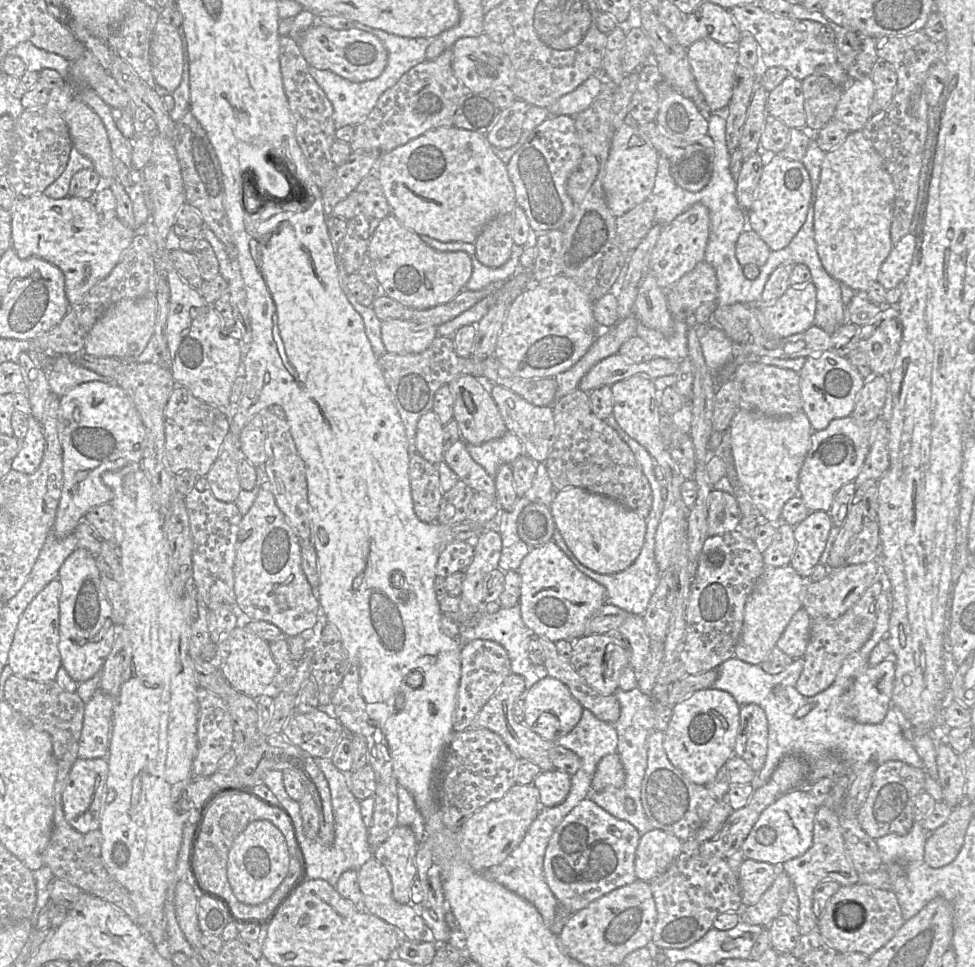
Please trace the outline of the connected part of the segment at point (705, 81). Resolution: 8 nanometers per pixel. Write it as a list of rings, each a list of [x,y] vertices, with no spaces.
[[[705,38],[691,44],[687,48],[687,55],[696,85],[710,111],[716,113],[725,110],[733,94],[735,70],[739,63],[736,46]]]

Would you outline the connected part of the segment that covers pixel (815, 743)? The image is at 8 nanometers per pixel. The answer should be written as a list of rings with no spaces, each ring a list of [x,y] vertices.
[[[890,597],[889,604],[882,604],[881,609],[877,607],[876,624],[871,636],[865,644],[856,652],[848,656],[842,664],[835,681],[826,690],[814,696],[804,696],[796,689],[796,683],[803,670],[802,659],[793,659],[792,663],[777,674],[764,672],[759,665],[745,663],[735,657],[730,658],[718,666],[718,677],[712,688],[728,692],[740,705],[756,704],[765,713],[768,722],[768,747],[763,768],[756,773],[754,780],[750,783],[755,789],[764,785],[771,777],[776,766],[782,758],[787,755],[798,755],[808,765],[806,783],[813,784],[822,778],[835,779],[840,775],[854,775],[862,766],[868,762],[883,764],[887,761],[898,760],[916,768],[923,769],[923,761],[917,754],[913,744],[906,739],[899,724],[898,713],[901,713],[891,703],[887,714],[880,723],[863,724],[855,720],[855,708],[853,705],[854,680],[870,665],[869,655],[873,648],[884,640],[889,630]]]

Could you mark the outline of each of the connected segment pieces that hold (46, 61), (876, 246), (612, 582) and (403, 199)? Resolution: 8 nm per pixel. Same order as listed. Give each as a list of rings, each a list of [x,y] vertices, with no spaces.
[[[31,42],[19,43],[10,53],[20,57],[29,71],[39,72],[42,69],[53,69],[64,76],[70,76],[72,61],[41,49]]]
[[[861,131],[851,132],[838,147],[826,153],[821,164],[819,187],[812,202],[817,253],[825,271],[855,292],[867,291],[877,282],[879,269],[893,248],[890,229],[894,198],[892,177]]]
[[[609,415],[605,420],[615,431],[618,433],[620,438],[626,442],[629,446],[633,455],[639,464],[643,474],[648,479],[652,490],[652,505],[650,512],[647,517],[647,532],[645,542],[641,549],[641,552],[637,559],[630,565],[627,569],[615,573],[615,574],[600,574],[592,571],[583,564],[574,556],[572,551],[568,548],[565,540],[561,536],[560,532],[556,529],[553,534],[553,541],[559,546],[559,548],[568,556],[568,558],[573,562],[573,564],[578,568],[579,571],[600,583],[607,590],[607,602],[617,606],[618,608],[629,612],[634,615],[643,615],[647,609],[649,601],[655,592],[660,580],[661,572],[655,560],[655,534],[657,527],[664,509],[664,499],[661,496],[661,487],[658,480],[655,477],[653,468],[656,463],[650,453],[645,447],[640,445],[636,440],[631,438],[618,424],[613,415]]]
[[[455,126],[431,129],[408,143],[382,154],[373,168],[373,173],[370,173],[370,175],[374,175],[379,179],[384,195],[391,208],[391,215],[393,215],[404,227],[418,235],[429,236],[441,242],[459,241],[474,243],[488,222],[498,216],[512,213],[517,206],[515,189],[509,178],[507,165],[495,155],[494,148],[488,142],[486,135],[460,129]]]

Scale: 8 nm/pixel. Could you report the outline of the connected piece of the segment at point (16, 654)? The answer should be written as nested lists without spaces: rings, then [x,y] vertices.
[[[54,579],[49,582],[30,602],[21,615],[15,630],[13,641],[8,654],[7,666],[12,670],[14,676],[31,679],[41,683],[54,682],[61,667],[61,656],[59,644],[59,597],[61,594],[61,583]]]

